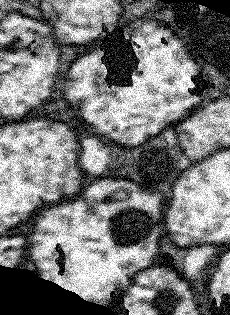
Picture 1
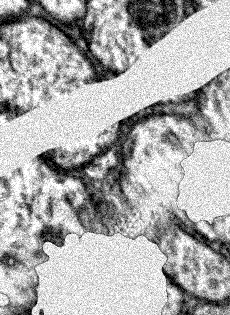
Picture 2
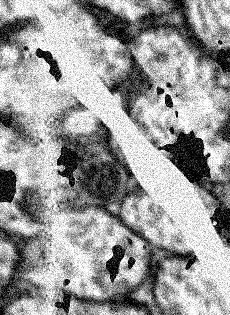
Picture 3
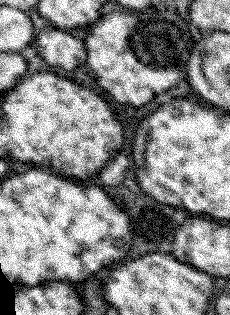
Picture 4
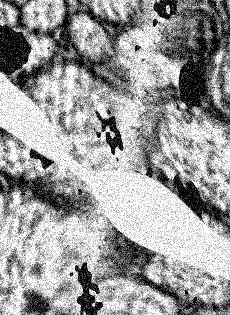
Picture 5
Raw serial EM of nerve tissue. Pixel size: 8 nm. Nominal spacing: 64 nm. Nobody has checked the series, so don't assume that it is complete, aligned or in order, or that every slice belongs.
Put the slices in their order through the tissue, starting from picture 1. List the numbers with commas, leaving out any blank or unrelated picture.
1, 3, 2, 5, 4

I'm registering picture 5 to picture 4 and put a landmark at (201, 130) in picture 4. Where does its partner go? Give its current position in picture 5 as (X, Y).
(209, 136)

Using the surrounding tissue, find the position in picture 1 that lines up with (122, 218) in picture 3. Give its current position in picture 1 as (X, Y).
(198, 158)

